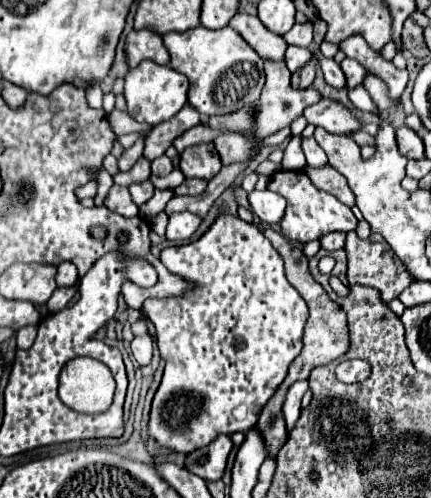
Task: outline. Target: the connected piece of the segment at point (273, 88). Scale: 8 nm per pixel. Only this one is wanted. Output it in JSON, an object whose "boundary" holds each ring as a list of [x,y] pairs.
{"boundary":[[[264,62],[264,70],[266,86],[262,90],[260,114],[256,118],[256,138],[290,126],[290,122],[298,118],[306,106],[320,100],[320,94],[312,88],[294,90],[290,86],[290,70],[286,70],[284,62]]]}

